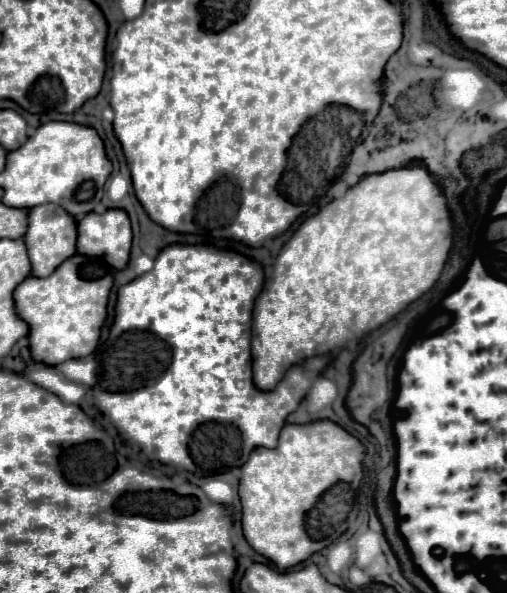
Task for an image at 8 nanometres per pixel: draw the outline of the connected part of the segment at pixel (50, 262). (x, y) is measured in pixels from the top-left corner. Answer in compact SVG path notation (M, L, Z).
M40 204L28 210L28 230L24 234L28 248L28 258L32 262L30 274L36 278L46 278L52 274L66 258L76 254L76 220L58 204Z

